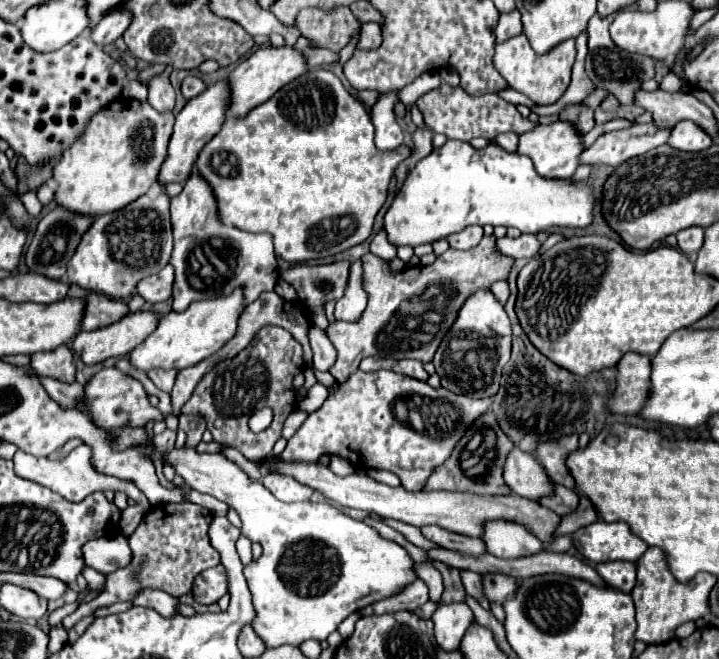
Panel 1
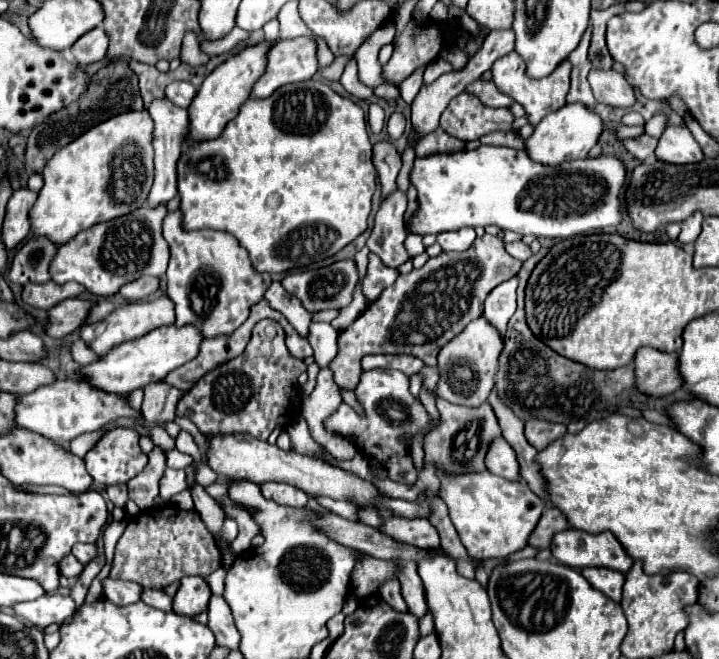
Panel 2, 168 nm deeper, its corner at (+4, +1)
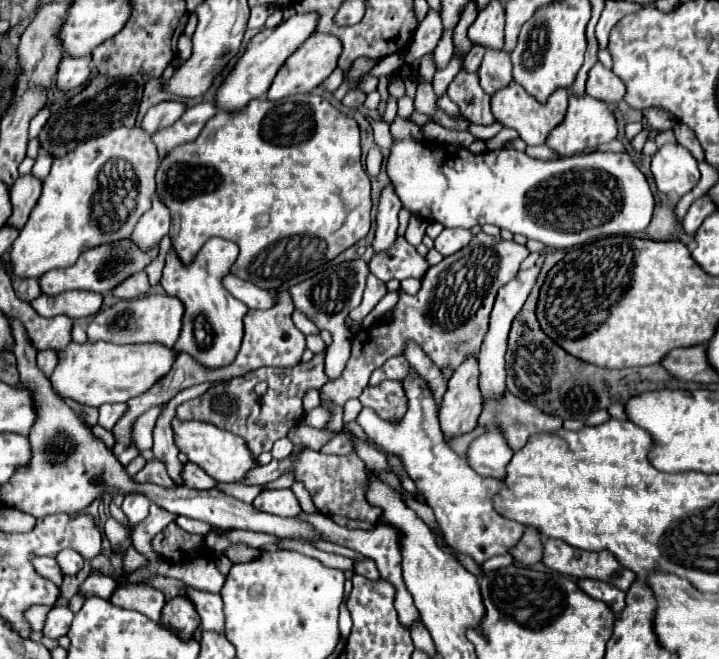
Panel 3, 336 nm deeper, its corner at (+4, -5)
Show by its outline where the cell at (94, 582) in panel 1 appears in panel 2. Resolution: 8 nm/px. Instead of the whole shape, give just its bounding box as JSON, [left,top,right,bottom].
[58,555,84,577]

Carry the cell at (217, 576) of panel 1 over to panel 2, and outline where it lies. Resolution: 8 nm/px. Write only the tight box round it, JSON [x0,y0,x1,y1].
[172,577,210,617]

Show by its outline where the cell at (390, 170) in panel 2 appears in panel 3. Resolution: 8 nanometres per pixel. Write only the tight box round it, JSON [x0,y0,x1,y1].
[374,183,402,251]

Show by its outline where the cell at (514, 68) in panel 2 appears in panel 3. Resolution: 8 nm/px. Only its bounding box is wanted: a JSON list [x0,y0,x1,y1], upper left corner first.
[492,81,568,145]

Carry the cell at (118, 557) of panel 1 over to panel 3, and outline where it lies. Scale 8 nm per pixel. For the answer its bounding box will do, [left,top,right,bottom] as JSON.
[56,549,84,575]

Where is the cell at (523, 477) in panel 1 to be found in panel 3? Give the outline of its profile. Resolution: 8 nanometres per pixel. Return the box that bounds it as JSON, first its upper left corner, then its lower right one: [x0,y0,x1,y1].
[468,431,512,479]

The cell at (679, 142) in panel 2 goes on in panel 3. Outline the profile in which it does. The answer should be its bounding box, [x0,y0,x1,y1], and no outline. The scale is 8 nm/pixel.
[652,143,700,193]

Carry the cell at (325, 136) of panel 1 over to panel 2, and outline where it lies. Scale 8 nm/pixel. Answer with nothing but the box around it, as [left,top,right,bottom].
[176,81,376,273]

